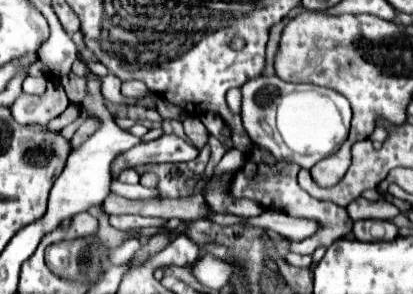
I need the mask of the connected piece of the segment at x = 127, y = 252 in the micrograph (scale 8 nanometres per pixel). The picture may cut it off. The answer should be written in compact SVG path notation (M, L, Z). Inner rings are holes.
M132 239L128 243L124 243L124 247L118 247L114 253L112 253L112 265L130 265L132 259L136 257L136 253L140 251L140 241Z

